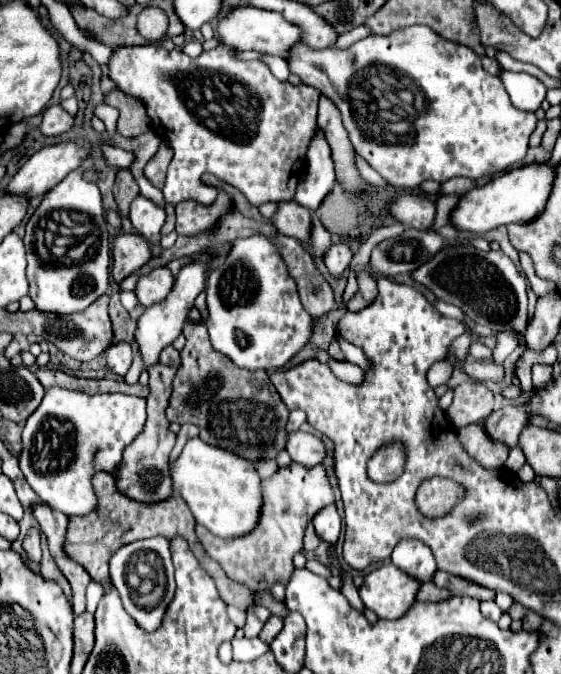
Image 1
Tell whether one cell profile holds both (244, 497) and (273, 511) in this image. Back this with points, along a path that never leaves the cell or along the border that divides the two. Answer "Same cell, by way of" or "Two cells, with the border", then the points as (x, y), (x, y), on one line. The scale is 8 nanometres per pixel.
Two cells, with the border (237, 538), (238, 536), (248, 535), (248, 532), (251, 532), (256, 527), (256, 524), (259, 523), (260, 508), (263, 507), (261, 479)

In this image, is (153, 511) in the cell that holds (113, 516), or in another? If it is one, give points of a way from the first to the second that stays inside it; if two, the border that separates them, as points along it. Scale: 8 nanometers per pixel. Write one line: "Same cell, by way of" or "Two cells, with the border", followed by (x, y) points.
Same cell, by way of (118, 510)

